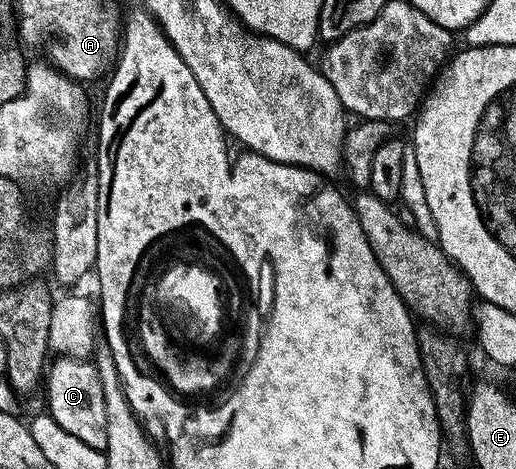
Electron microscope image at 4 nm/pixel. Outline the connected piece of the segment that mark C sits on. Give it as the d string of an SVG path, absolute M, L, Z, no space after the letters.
M61 359L58 361L58 365L54 367L53 371L50 370L47 377L47 385L49 381L48 416L53 417L55 423L59 423L59 427L63 431L67 431L67 435L75 435L75 439L87 443L87 447L105 453L107 450L107 411L105 410L105 402L101 391L101 376L96 364L89 359Z

